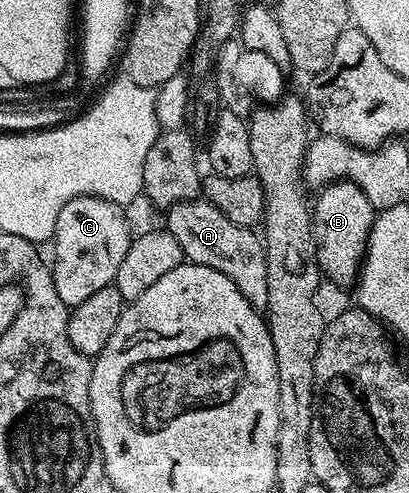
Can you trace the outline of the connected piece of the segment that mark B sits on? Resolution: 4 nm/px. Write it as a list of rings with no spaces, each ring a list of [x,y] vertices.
[[[339,180],[317,191],[318,199],[312,202],[312,221],[318,268],[338,286],[353,287],[366,256],[366,245],[370,239],[370,229],[376,217],[374,205],[364,196],[355,182]]]

